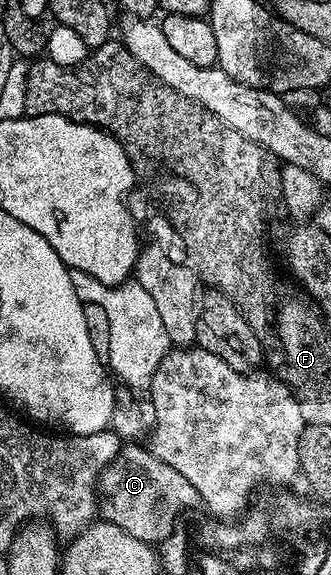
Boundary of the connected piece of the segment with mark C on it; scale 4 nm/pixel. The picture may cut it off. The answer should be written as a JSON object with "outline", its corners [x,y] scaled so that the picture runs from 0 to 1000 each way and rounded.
{"outline":[[[417,769],[372,770],[369,781],[338,797],[338,803],[311,817],[296,835],[296,859],[302,864],[302,897],[317,910],[363,915],[363,922],[387,922],[399,936],[423,936],[438,946],[477,950],[520,929],[526,918],[541,917],[538,896],[571,883],[601,882],[598,854],[544,817],[520,817],[508,803],[468,793],[450,777]]]}

